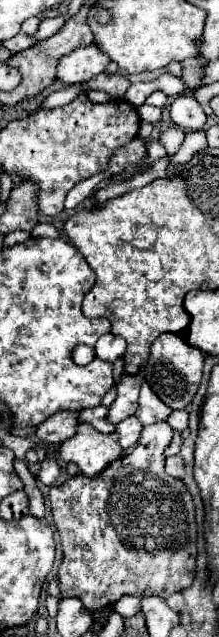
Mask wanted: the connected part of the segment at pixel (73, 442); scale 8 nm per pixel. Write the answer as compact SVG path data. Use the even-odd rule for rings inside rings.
M80 423L76 435L60 445L60 459L76 463L86 477L96 477L106 465L120 457L122 449L116 437L118 435L102 435L92 425Z

